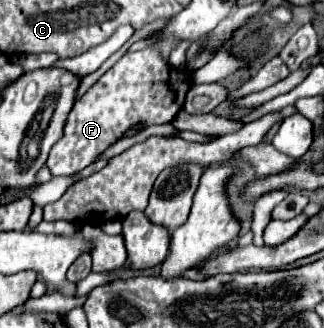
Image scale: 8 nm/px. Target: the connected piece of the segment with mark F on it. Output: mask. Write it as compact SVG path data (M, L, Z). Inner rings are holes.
M156 49L128 51L110 71L106 71L72 107L64 137L52 147L48 169L54 177L74 175L94 163L108 147L120 141L130 129L170 123L184 107L186 93L192 87L182 69L170 67Z

